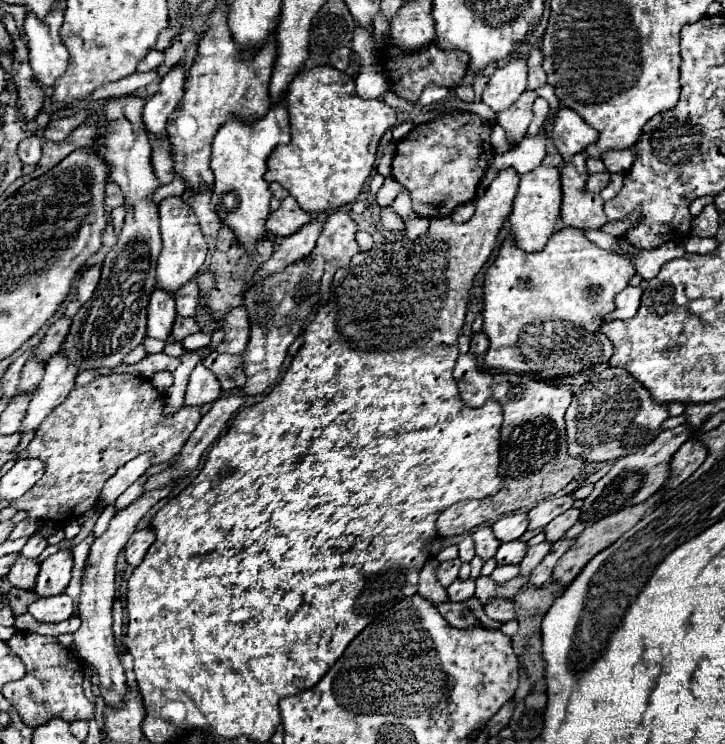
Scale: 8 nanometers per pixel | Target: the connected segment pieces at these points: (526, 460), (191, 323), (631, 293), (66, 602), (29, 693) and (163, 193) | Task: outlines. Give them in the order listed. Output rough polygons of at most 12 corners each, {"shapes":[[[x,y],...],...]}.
{"shapes":[[[460,355],[468,407],[504,409],[502,489],[438,517],[454,537],[532,507],[574,481],[570,387],[488,373]],[[176,317],[172,341],[198,333],[194,317]],[[640,287],[616,295],[616,309],[604,317],[632,319],[640,307]],[[66,593],[40,597],[28,613],[42,623],[60,623],[74,615]],[[18,633],[26,675],[2,687],[22,721],[92,719],[84,663],[54,637]],[[182,175],[156,191],[154,201],[160,203],[168,195],[182,195],[186,189]]]}

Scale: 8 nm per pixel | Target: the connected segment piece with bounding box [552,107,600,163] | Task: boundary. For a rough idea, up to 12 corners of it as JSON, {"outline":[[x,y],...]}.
{"outline":[[560,109],[552,141],[564,163],[598,141],[580,115]]}

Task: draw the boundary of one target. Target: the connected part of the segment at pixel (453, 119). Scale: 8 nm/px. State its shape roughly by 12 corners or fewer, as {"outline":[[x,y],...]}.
{"outline":[[452,111],[398,141],[392,177],[418,215],[476,197],[490,121]]}

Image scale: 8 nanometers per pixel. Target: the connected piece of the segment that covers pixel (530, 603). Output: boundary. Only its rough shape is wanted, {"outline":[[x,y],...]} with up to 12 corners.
{"outline":[[560,583],[524,585],[514,599],[512,647],[534,683],[544,677],[540,623]]}

